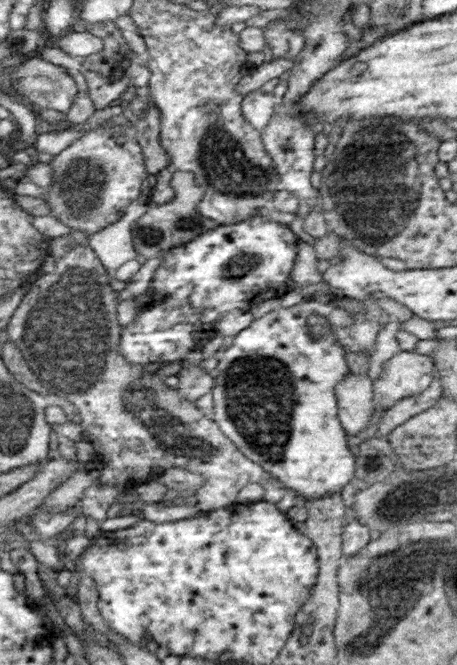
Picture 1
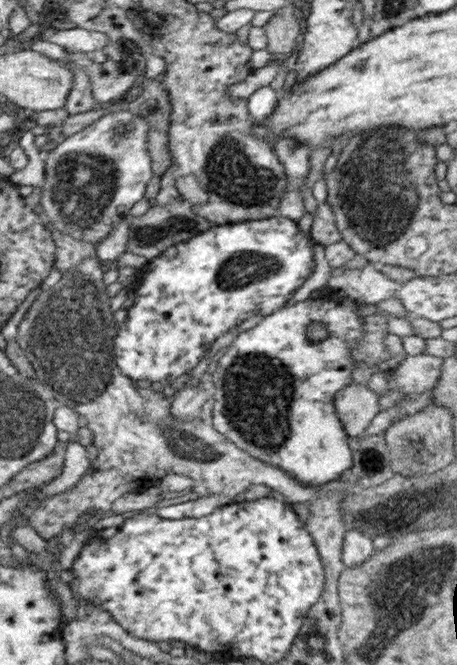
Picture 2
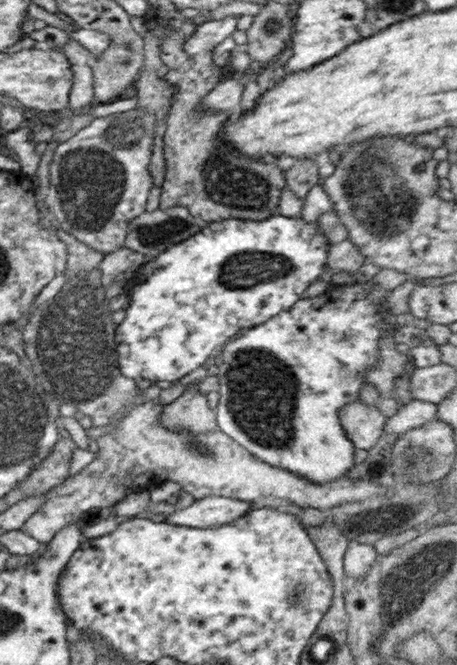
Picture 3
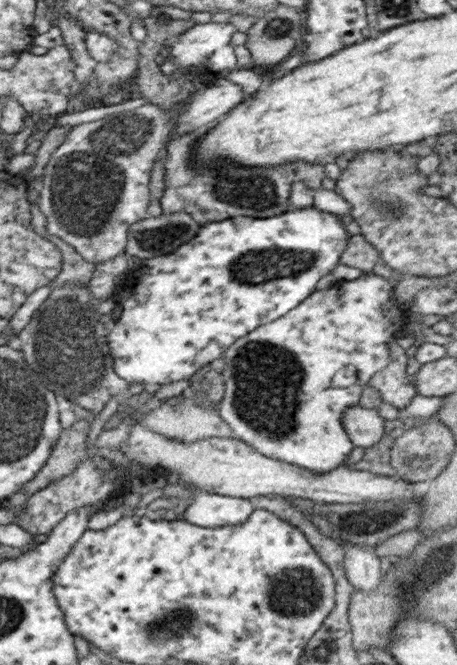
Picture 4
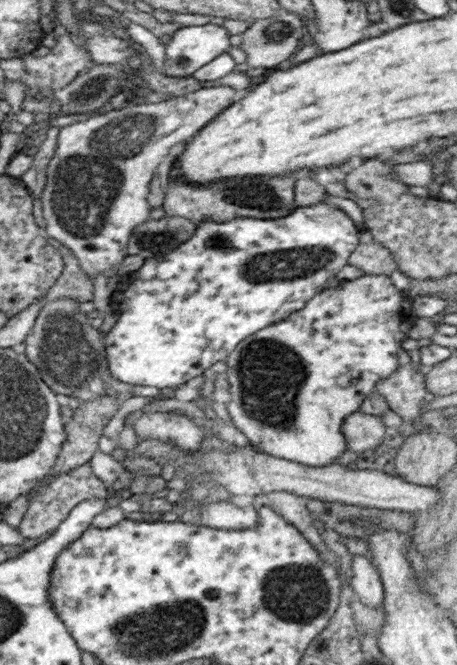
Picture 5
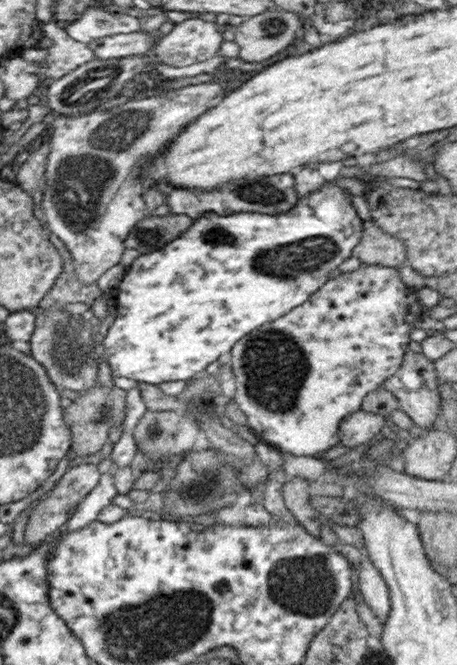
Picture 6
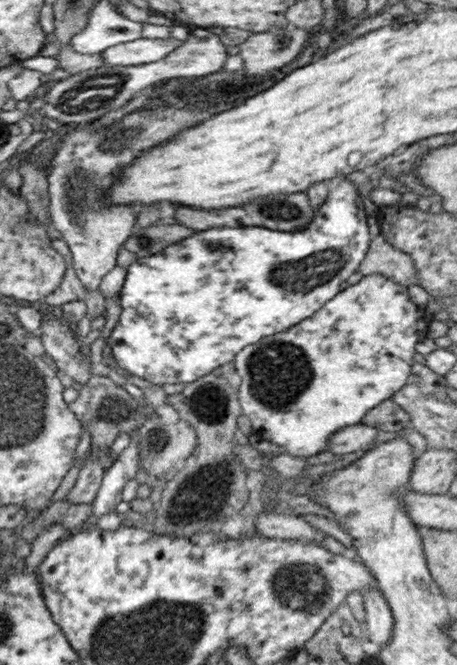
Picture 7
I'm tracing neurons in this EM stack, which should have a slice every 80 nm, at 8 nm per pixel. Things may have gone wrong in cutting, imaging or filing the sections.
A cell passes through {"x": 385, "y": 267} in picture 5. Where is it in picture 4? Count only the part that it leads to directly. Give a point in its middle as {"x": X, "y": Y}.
{"x": 360, "y": 254}

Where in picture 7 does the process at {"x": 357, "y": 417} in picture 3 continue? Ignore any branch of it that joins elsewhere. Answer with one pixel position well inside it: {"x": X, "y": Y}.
{"x": 351, "y": 439}

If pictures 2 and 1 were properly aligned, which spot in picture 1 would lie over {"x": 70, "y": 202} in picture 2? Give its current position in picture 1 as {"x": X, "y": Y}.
{"x": 71, "y": 201}

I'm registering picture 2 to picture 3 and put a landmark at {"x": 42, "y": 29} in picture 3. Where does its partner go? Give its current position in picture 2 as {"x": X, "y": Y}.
{"x": 38, "y": 29}

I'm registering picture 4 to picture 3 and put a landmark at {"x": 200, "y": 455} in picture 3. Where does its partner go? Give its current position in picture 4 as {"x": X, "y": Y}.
{"x": 198, "y": 452}

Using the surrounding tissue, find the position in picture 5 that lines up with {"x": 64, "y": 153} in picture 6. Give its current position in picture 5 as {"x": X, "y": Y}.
{"x": 67, "y": 157}

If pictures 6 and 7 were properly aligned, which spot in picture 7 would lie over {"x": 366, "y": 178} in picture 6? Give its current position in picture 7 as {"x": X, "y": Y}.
{"x": 367, "y": 189}

